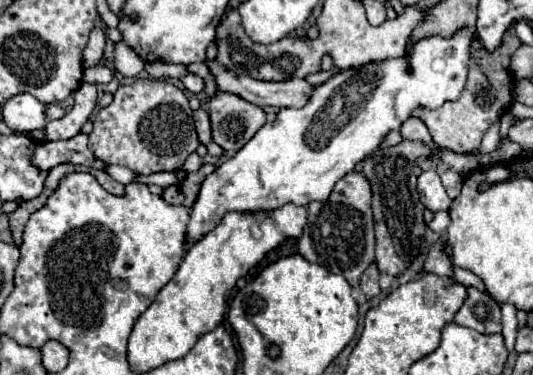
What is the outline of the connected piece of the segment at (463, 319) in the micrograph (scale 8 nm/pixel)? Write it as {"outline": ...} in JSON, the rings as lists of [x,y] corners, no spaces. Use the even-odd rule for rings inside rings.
{"outline":[[[467,287],[467,299],[455,317],[457,325],[471,327],[479,333],[501,333],[501,309],[491,299],[475,287]]]}

